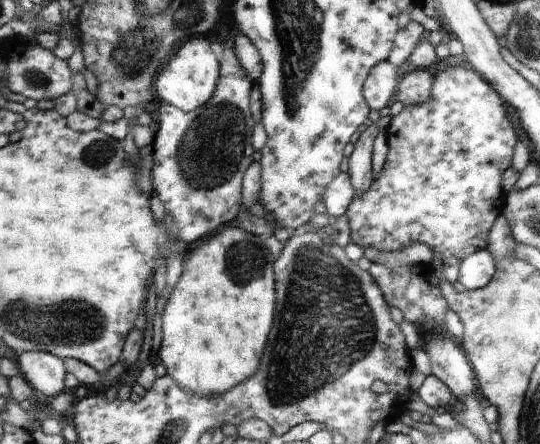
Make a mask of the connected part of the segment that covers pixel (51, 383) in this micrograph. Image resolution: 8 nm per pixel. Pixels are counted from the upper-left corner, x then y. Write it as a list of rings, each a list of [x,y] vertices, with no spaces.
[[[23,352],[18,363],[23,375],[45,395],[59,395],[67,391],[68,363],[51,352]]]

